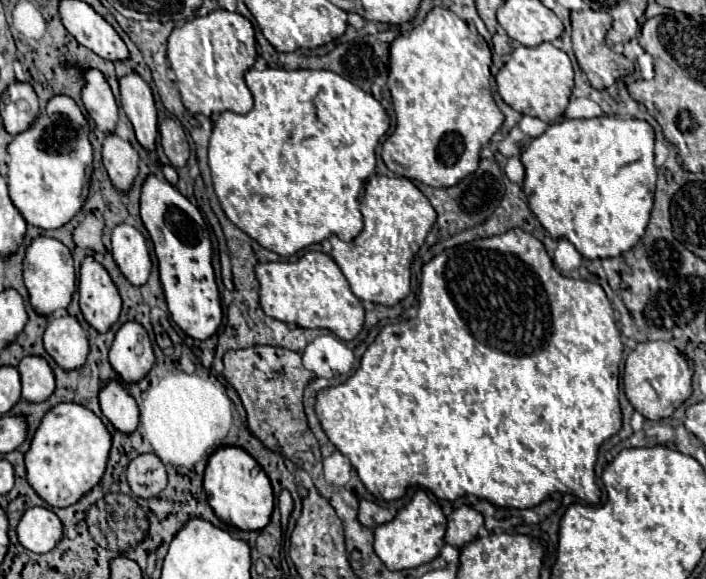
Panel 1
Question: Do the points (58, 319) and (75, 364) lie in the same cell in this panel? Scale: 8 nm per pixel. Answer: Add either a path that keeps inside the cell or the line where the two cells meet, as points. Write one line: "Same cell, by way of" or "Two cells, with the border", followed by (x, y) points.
Same cell, by way of (60, 342)

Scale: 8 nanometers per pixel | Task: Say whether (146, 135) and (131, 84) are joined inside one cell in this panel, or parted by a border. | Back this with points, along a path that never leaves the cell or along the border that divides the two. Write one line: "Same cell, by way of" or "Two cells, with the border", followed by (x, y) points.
Same cell, by way of (148, 130)

